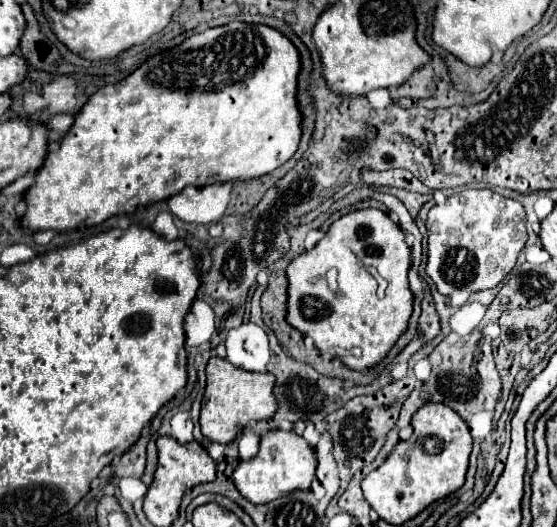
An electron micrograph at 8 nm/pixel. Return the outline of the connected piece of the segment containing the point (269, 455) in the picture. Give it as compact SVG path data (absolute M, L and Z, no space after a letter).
M271 430L261 436L259 452L253 460L241 460L233 472L233 482L241 496L253 504L269 504L293 490L309 490L317 472L317 458L313 448L305 442L303 436L297 436L293 430Z

